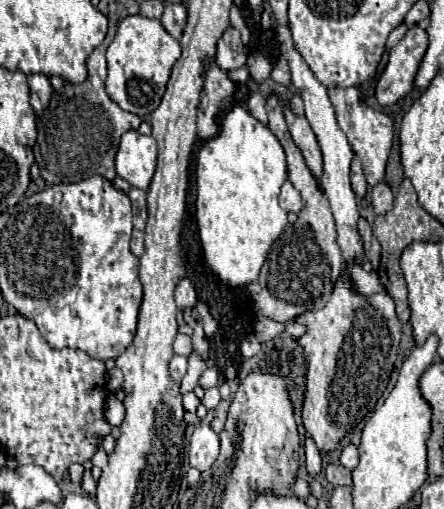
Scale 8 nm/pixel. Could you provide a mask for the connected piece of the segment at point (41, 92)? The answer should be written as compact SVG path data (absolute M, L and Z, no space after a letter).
M31 74L29 88L31 88L31 106L33 106L35 114L43 116L45 108L49 106L49 100L53 96L53 88L49 84L49 78L45 74Z

